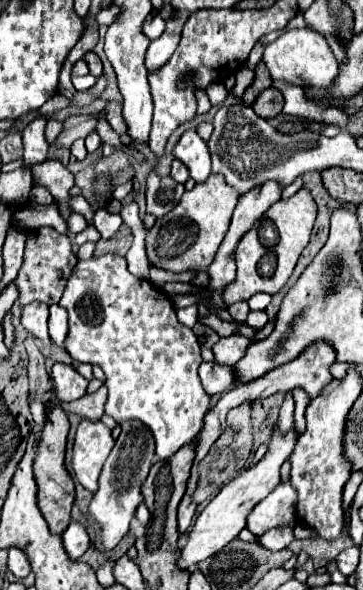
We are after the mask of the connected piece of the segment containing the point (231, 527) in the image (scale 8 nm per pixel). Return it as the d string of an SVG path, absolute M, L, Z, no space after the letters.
M274 429L272 437L270 437L270 443L268 443L268 453L266 457L246 469L244 473L240 473L240 477L232 479L208 505L206 509L198 515L192 531L188 533L188 543L186 547L180 551L180 557L178 557L178 567L182 567L182 571L188 571L192 573L196 569L198 563L202 563L204 559L212 557L214 553L218 553L224 545L228 545L232 539L238 537L238 533L246 527L246 515L250 513L250 507L254 507L254 503L258 503L258 499L264 499L278 483L280 483L280 467L282 463L290 457L294 445L298 441L298 435L296 431L290 431L288 435L278 435L278 431Z

